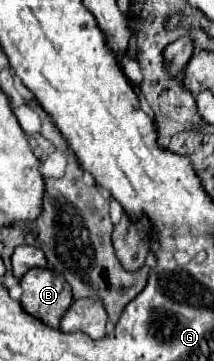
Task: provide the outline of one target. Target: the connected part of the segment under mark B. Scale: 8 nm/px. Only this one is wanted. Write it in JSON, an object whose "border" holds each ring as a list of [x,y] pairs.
{"border":[[[30,269],[22,279],[22,307],[42,323],[58,329],[62,315],[72,303],[72,289],[62,275],[50,269]]]}

